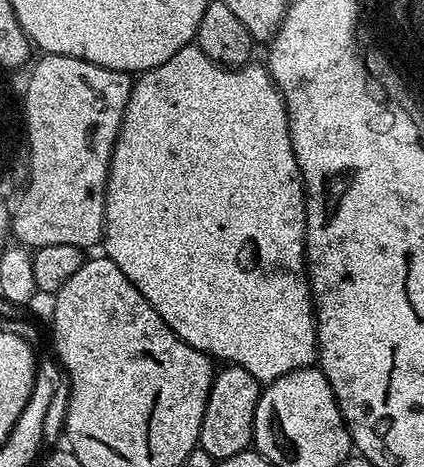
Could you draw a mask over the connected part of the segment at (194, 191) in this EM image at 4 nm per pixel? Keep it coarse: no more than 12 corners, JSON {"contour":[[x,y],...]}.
{"contour":[[265,64],[131,84],[105,256],[184,343],[308,369],[306,189]]}

